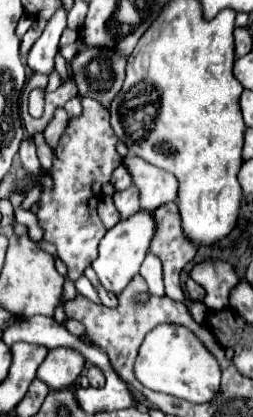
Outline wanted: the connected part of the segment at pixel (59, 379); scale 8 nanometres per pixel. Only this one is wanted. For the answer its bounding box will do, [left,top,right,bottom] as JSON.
[37,346,85,390]

